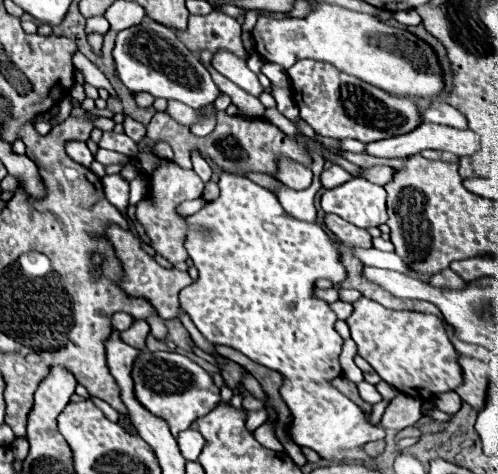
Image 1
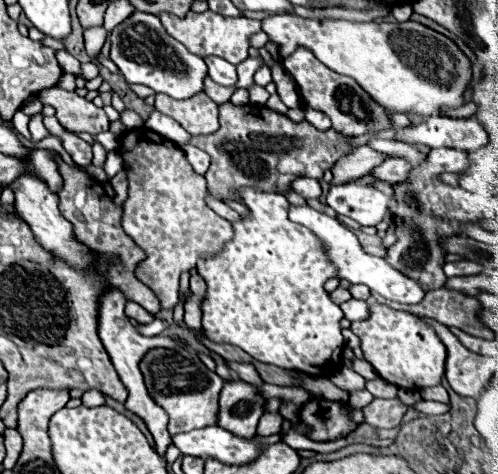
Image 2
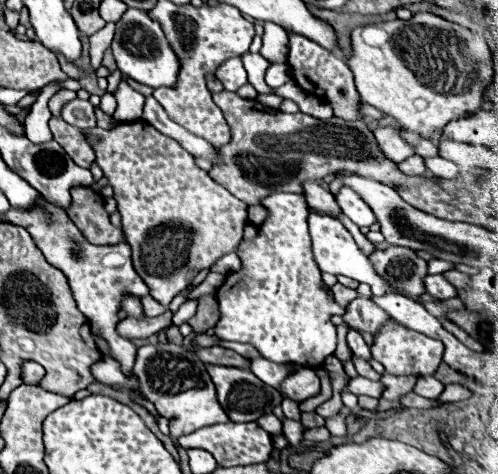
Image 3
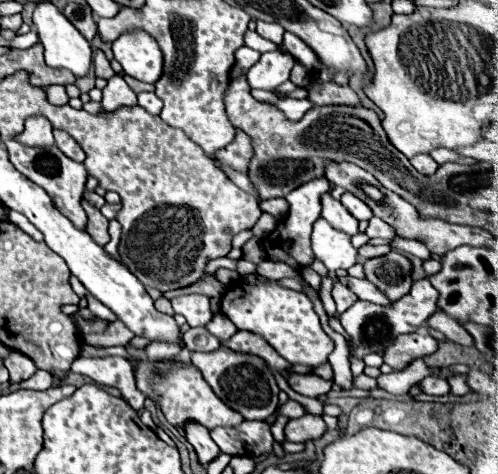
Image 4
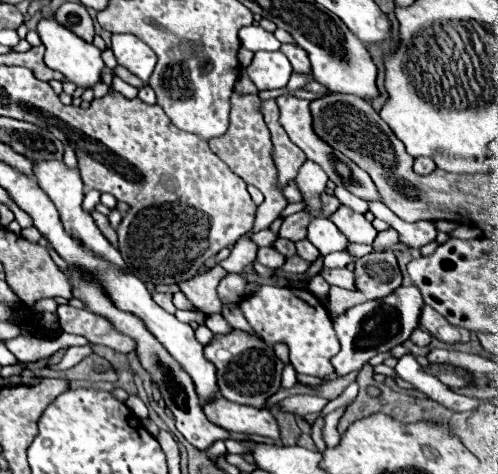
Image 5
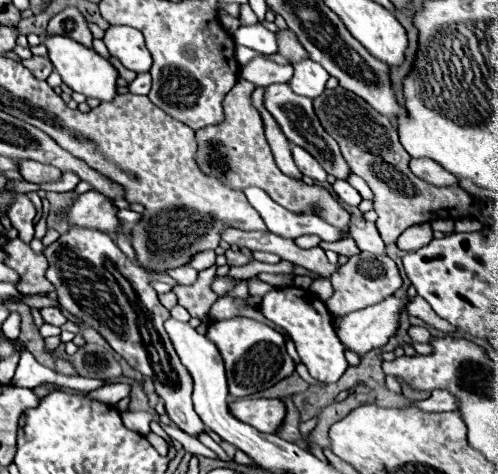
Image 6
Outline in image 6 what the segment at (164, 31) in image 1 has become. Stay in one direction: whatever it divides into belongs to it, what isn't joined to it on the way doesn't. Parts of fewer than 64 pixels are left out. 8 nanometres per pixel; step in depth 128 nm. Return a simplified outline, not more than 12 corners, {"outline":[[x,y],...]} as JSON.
{"outline":[[110,26],[104,44],[128,70],[150,72],[138,30]]}

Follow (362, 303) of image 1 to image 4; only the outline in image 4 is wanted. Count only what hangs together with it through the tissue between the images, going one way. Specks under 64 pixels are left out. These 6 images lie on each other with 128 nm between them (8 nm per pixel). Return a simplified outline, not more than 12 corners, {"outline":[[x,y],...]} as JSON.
{"outline":[[402,334],[382,354],[400,372],[438,350],[430,334]]}

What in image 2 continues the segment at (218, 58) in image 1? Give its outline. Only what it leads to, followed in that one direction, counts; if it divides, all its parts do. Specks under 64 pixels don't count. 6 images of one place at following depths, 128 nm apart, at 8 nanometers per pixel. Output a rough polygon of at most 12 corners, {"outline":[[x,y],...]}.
{"outline":[[252,84],[248,88],[250,102],[264,106],[268,100],[266,88]]}

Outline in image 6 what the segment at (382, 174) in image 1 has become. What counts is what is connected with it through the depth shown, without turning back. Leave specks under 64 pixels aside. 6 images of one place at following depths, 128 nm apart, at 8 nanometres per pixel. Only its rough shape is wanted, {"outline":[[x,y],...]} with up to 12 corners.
{"outline":[[430,158],[410,160],[418,178],[434,186],[452,186],[454,174]]}

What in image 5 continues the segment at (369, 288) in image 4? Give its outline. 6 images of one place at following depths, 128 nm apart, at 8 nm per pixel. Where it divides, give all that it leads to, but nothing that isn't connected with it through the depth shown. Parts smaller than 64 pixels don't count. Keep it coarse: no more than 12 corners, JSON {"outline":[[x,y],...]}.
{"outline":[[348,268],[326,270],[328,284],[356,290],[354,274]]}

